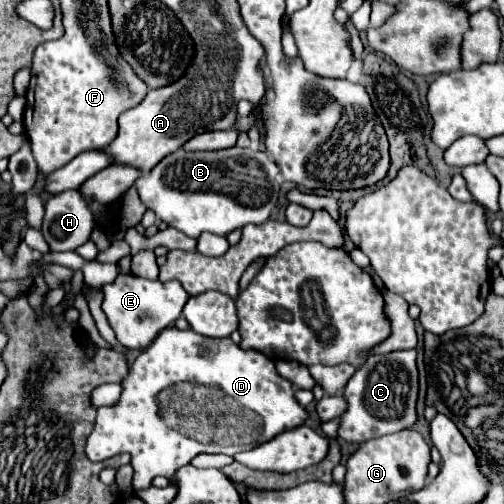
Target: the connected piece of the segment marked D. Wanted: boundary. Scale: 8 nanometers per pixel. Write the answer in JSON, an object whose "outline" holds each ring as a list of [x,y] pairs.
{"outline":[[[174,326],[160,332],[136,358],[122,386],[124,392],[116,406],[98,408],[96,428],[86,442],[86,456],[94,462],[102,462],[110,456],[130,452],[134,492],[150,488],[154,476],[170,478],[178,468],[190,464],[196,454],[222,452],[234,456],[240,450],[252,450],[262,442],[272,440],[280,432],[302,426],[308,418],[306,408],[300,406],[294,396],[292,382],[276,372],[274,362],[268,356],[256,350],[242,350],[230,338],[206,338],[196,332],[182,332]]]}

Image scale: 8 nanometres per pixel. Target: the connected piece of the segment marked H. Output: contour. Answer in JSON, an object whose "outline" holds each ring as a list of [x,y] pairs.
{"outline":[[[80,190],[54,194],[46,202],[42,220],[42,234],[52,252],[76,250],[90,240],[94,230],[94,216]]]}

